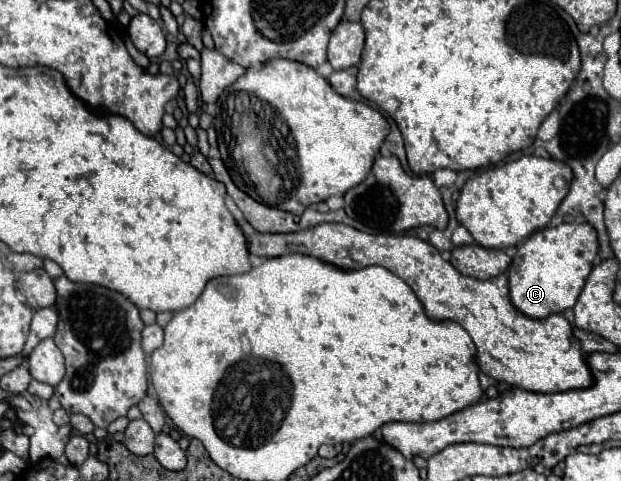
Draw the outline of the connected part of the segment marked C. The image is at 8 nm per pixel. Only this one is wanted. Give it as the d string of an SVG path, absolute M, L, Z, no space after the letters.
M560 223L532 233L512 259L508 281L510 299L518 311L542 319L574 307L598 255L596 229L590 223Z

